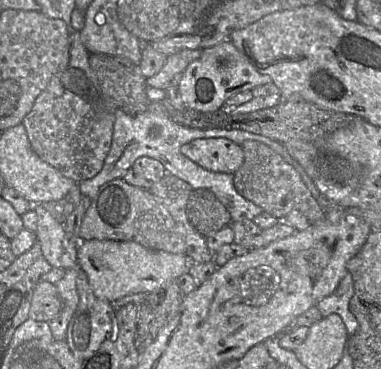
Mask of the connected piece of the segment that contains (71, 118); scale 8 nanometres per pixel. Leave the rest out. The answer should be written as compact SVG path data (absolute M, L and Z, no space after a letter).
M69 30L64 62L21 122L33 151L75 182L91 179L102 169L111 148L118 108L102 90L89 58L90 53L81 41L80 31L73 30L70 33Z

